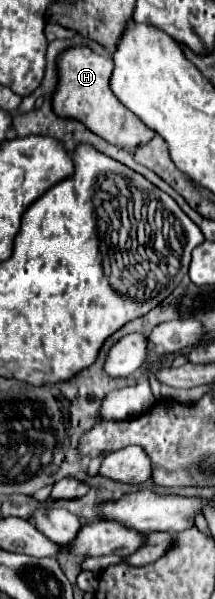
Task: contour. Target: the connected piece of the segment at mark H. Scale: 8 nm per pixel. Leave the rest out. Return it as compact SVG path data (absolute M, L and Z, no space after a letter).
M81 45L65 51L57 63L59 63L59 85L57 95L53 95L53 111L83 121L89 129L93 129L93 133L105 137L105 141L129 151L135 151L137 147L145 145L151 137L155 137L153 129L145 127L139 117L133 117L133 113L129 113L129 109L125 109L125 105L121 105L121 101L113 95L109 87L109 79L113 73L111 57L99 55L89 47Z

